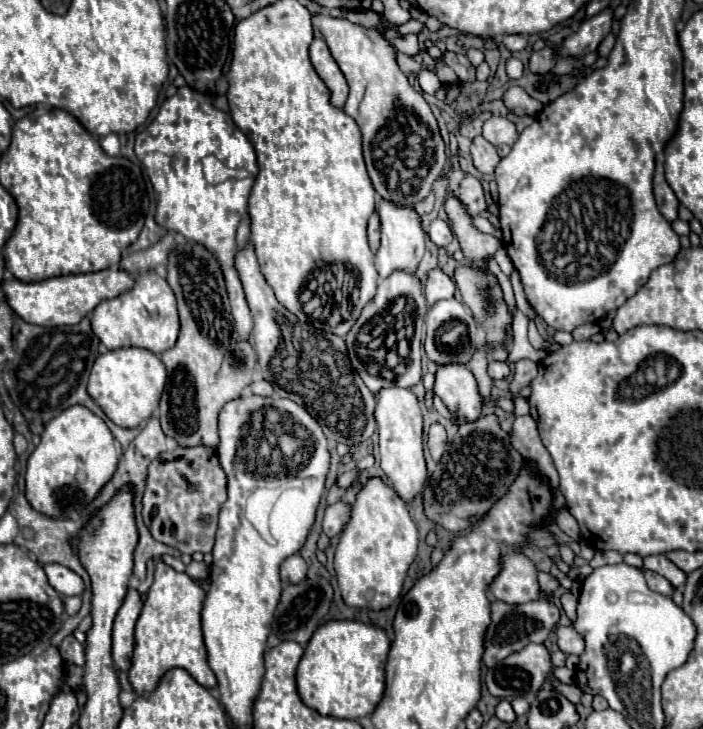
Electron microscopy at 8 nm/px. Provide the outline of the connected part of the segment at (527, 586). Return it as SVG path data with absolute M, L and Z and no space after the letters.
M508 553L502 557L502 571L490 585L490 593L498 601L510 605L528 603L540 597L534 563L522 553Z

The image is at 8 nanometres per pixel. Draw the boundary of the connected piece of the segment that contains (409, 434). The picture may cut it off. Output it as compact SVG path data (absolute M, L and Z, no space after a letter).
M388 387L378 391L378 401L374 409L374 419L380 435L380 465L396 489L396 493L408 501L418 495L426 481L426 463L422 455L422 411L418 405L418 397L412 389Z

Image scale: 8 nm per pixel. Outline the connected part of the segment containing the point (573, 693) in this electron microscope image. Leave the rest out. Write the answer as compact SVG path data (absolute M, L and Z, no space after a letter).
M555 678L553 686L556 692L564 695L574 705L580 703L582 691L576 684L564 684Z

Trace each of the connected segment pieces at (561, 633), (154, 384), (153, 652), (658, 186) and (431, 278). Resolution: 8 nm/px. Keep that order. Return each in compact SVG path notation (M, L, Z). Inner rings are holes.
M572 625L556 627L556 643L558 643L560 651L564 651L566 655L580 655L584 651L584 641L574 631Z
M122 347L108 351L94 361L88 381L88 395L100 405L112 423L124 429L136 429L148 421L152 411L158 407L164 385L166 367L152 351L140 347Z
M158 561L154 571L154 583L148 589L142 613L136 623L136 643L132 653L132 665L128 681L138 695L152 693L162 675L174 667L186 669L202 687L216 687L216 675L208 665L206 645L202 639L200 611L204 605L204 589L194 583L186 573L178 573L172 567Z
M662 155L656 161L656 173L654 173L654 197L658 203L660 213L668 219L668 221L676 221L678 219L678 199L674 195L674 191L670 189L668 181L664 179L664 159Z
M436 267L428 273L428 281L426 281L426 287L424 287L424 295L426 295L428 305L432 305L440 299L454 297L454 291L456 291L454 281L440 267Z

